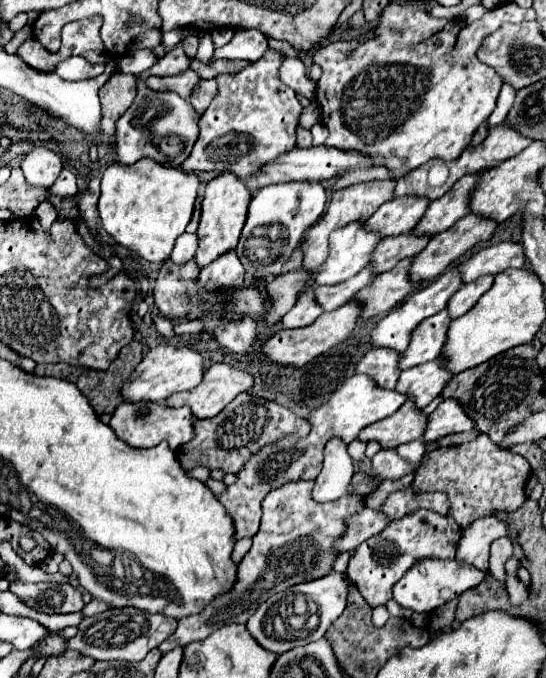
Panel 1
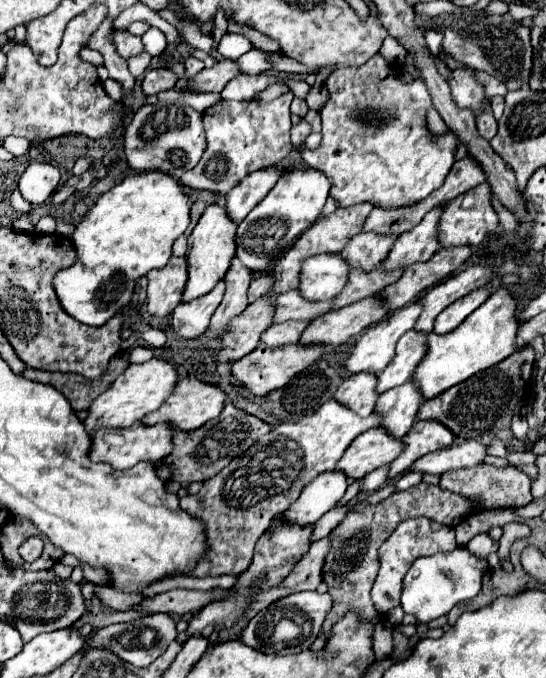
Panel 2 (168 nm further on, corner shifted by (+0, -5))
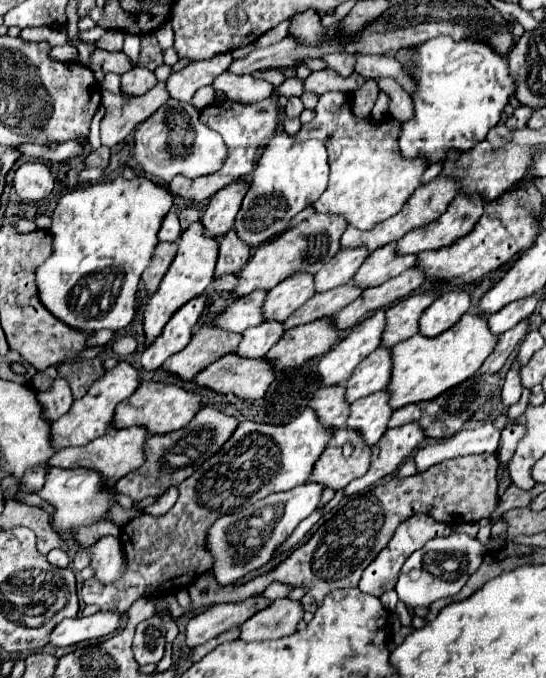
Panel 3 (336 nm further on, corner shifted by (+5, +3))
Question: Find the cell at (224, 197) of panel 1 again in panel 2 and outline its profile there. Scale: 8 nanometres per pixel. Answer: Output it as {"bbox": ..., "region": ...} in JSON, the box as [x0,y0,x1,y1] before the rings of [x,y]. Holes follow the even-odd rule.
{"bbox":[182,204,238,302],"region":[[[212,204],[206,208],[206,212],[202,214],[200,222],[196,224],[196,228],[192,230],[192,234],[188,236],[188,282],[184,286],[182,292],[182,302],[190,302],[194,298],[200,298],[204,294],[208,294],[216,282],[220,282],[230,266],[230,260],[234,258],[236,252],[236,228],[238,224],[234,224],[228,216],[224,206],[220,204]]]}

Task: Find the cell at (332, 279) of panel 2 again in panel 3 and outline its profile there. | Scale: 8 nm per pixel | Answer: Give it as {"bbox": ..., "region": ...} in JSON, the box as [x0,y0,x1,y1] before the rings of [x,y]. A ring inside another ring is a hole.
{"bbox":[263,272,315,320],"region":[[[293,272],[277,284],[263,306],[265,320],[287,320],[291,312],[301,308],[315,294],[315,276],[309,272]]]}

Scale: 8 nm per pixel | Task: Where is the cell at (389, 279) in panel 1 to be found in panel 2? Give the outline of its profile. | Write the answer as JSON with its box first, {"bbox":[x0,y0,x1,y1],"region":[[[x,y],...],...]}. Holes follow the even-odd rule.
{"bbox":[298,296,388,346],"region":[[[368,296],[360,302],[344,306],[336,312],[326,312],[308,324],[302,332],[298,344],[312,346],[340,346],[350,338],[358,336],[368,326],[380,322],[388,314],[388,308],[382,304],[380,298]]]}

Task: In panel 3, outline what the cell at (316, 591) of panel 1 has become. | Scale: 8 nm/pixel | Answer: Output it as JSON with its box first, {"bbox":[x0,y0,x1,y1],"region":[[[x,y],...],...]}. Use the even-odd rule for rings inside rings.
{"bbox":[241,598,303,642],"region":[[[291,598],[273,600],[271,606],[259,610],[241,626],[241,640],[261,642],[291,636],[297,632],[297,624],[303,620],[303,604]]]}

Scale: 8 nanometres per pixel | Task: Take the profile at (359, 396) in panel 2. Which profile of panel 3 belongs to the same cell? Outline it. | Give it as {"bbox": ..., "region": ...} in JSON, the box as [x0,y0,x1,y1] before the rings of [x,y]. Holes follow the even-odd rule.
{"bbox":[309,384,351,428],"region":[[[343,384],[319,388],[309,406],[319,412],[319,418],[327,424],[327,428],[343,428],[351,412],[351,404],[345,400]]]}

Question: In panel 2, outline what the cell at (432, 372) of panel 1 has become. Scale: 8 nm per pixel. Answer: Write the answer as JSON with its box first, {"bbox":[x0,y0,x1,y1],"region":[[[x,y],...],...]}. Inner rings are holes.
{"bbox":[374,382,422,438],"region":[[[412,382],[390,388],[376,400],[374,412],[380,412],[380,416],[384,416],[378,426],[396,438],[402,438],[416,422],[416,414],[422,402],[422,394]]]}

